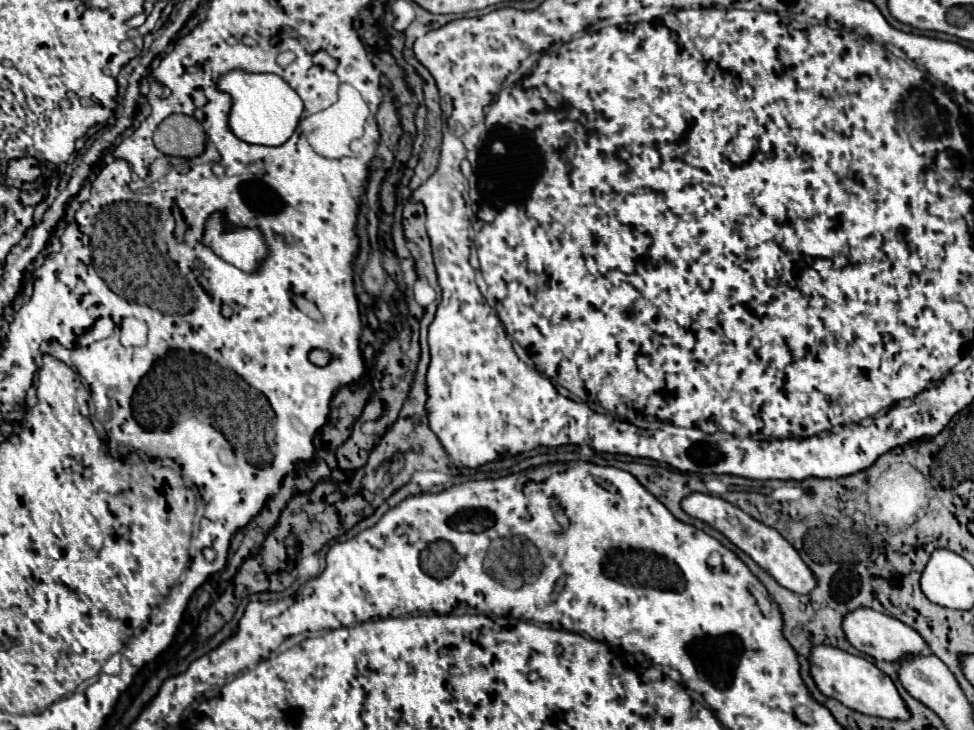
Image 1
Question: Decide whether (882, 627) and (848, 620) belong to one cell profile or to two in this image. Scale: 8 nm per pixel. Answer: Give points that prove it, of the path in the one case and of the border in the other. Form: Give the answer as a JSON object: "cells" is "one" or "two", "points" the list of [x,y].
{"cells":"one","points":[[865,623]]}

